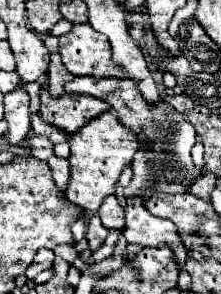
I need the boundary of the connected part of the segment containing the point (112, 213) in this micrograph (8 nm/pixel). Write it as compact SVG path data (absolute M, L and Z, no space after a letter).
M115 195L103 199L103 205L99 207L99 217L101 217L103 227L107 227L107 229L123 229L123 225L125 225L123 207L119 205Z

